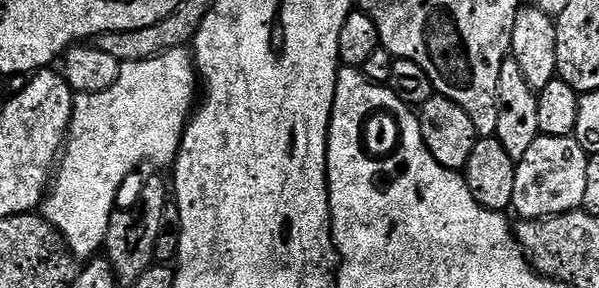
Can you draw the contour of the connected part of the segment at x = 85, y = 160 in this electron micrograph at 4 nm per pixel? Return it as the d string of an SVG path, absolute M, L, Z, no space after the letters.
M184 48L167 50L165 54L156 54L146 60L125 62L118 72L118 80L114 80L106 92L75 95L72 122L68 126L68 136L54 170L54 181L42 203L42 214L64 237L69 250L77 259L91 259L103 247L104 232L108 229L113 210L118 206L116 193L143 162L168 167L175 163L184 129L188 126L197 102L196 63L191 53Z

